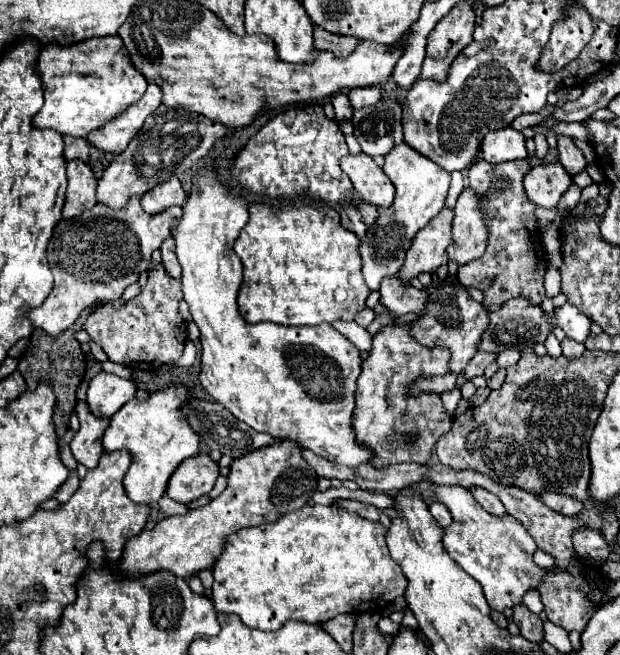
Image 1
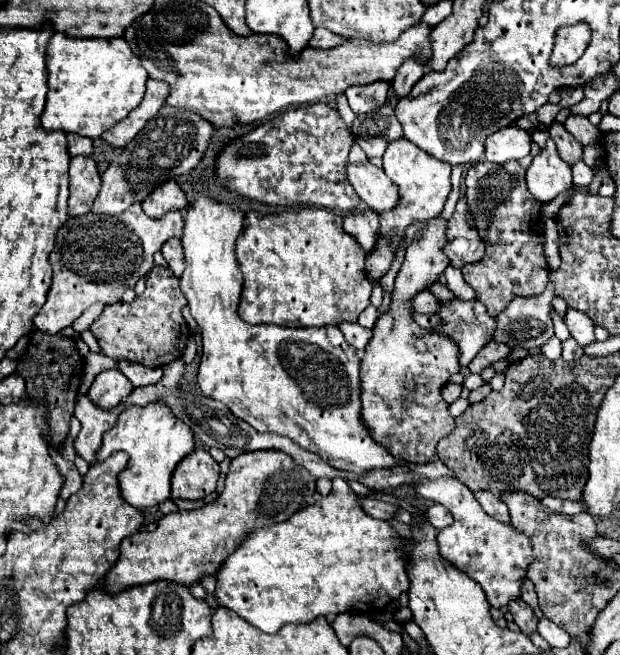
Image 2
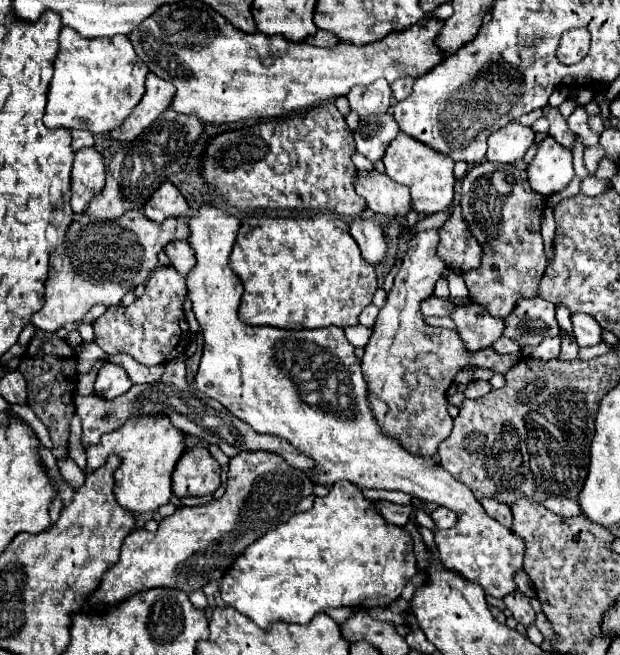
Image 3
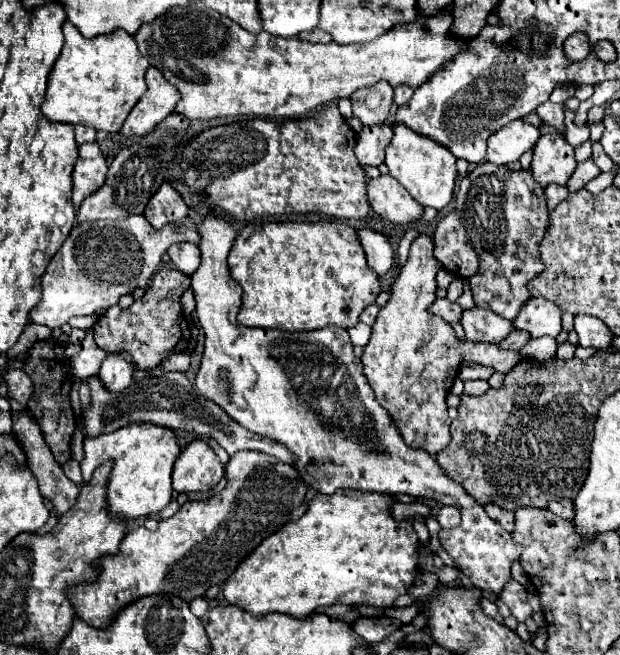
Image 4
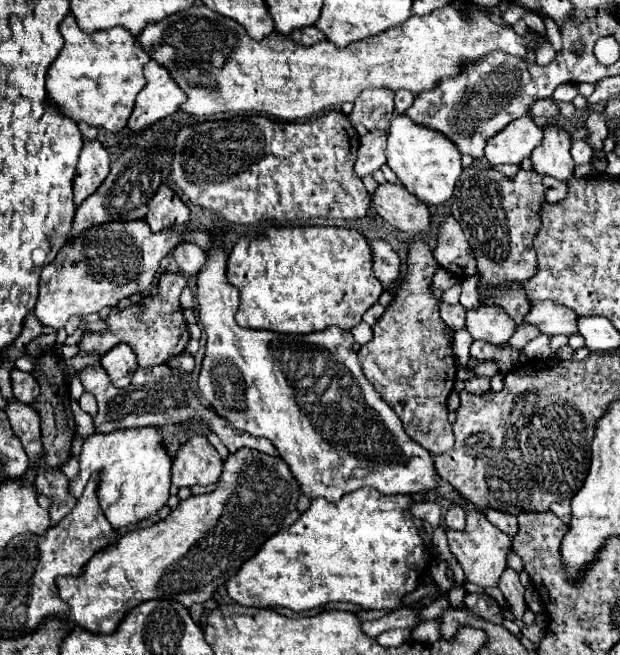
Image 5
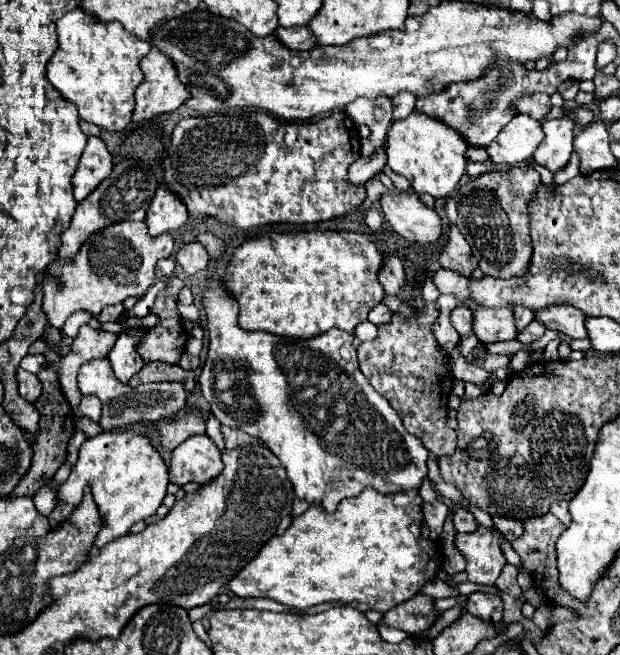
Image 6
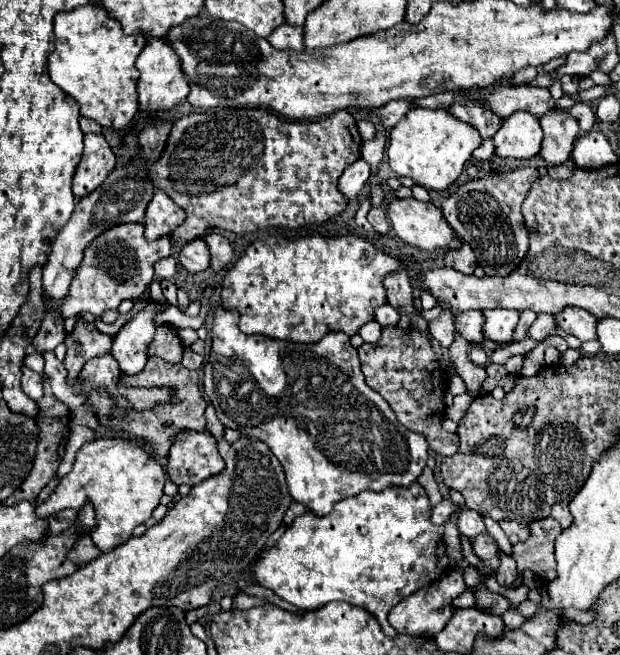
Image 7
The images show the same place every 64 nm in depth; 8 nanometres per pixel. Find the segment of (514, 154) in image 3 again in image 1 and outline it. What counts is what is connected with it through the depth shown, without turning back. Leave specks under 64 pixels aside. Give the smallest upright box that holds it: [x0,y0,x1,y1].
[480,126,528,164]

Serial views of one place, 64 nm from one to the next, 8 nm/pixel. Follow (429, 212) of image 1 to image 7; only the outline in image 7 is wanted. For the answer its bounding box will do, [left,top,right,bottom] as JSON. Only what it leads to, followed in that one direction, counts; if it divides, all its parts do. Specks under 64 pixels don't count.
[388,108,482,190]

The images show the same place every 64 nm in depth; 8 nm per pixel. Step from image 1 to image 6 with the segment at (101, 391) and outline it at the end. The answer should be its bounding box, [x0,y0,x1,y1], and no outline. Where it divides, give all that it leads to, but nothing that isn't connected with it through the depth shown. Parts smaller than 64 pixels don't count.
[108,326,148,384]

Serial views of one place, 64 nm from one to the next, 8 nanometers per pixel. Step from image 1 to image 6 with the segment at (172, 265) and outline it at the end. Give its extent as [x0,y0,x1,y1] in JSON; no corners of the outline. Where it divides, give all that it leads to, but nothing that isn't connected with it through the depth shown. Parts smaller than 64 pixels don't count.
[176,242,210,274]

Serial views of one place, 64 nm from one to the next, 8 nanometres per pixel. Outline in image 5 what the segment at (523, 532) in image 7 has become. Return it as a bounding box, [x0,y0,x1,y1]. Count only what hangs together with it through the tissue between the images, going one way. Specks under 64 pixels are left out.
[486,512,518,538]

